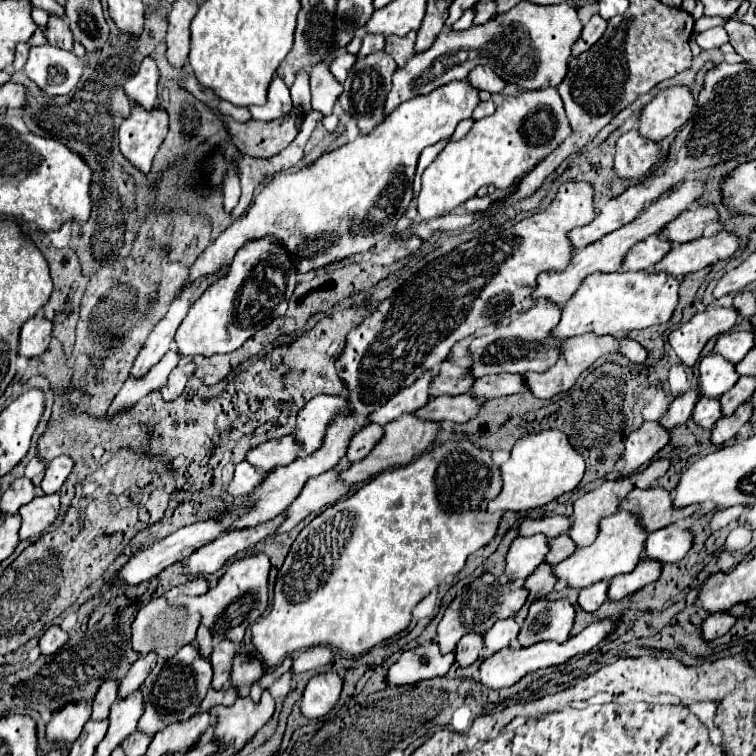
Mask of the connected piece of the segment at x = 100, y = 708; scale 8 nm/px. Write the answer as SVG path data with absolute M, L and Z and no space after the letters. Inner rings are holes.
M105 681L99 687L99 691L97 691L97 695L95 695L93 703L91 703L91 707L93 707L91 719L93 721L107 719L109 707L111 707L111 703L115 703L115 699L117 699L117 681Z

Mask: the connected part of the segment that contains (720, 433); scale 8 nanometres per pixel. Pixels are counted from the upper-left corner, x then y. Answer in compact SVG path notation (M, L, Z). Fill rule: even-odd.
M743 403L737 407L737 411L731 417L719 419L719 423L715 423L715 427L711 431L711 443L723 445L723 443L731 441L737 435L737 431L751 419L751 413L753 413L751 403Z

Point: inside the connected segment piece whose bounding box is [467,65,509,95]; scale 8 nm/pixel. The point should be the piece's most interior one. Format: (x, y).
(482, 77)

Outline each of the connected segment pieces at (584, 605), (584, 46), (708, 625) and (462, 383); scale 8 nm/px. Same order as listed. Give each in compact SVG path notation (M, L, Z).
M609 581L595 583L595 585L591 585L591 587L581 589L579 599L577 599L579 607L581 607L583 611L587 611L587 613L597 611L597 609L603 605L603 601L607 599L607 587L609 587Z
M593 15L591 21L583 27L583 33L579 37L579 41L573 45L573 55L581 55L583 51L587 51L593 43L597 43L603 33L607 29L607 21L601 15Z
M725 611L723 615L713 615L713 617L709 615L709 617L703 621L703 627L701 627L703 637L705 637L707 641L713 641L713 639L725 635L725 633L731 629L733 623L735 623L735 615L731 615L731 611Z
M467 355L463 359L455 359L455 363L447 367L447 371L439 373L433 379L431 395L439 397L439 395L469 393L471 383L475 383L475 377L471 375L471 355Z

